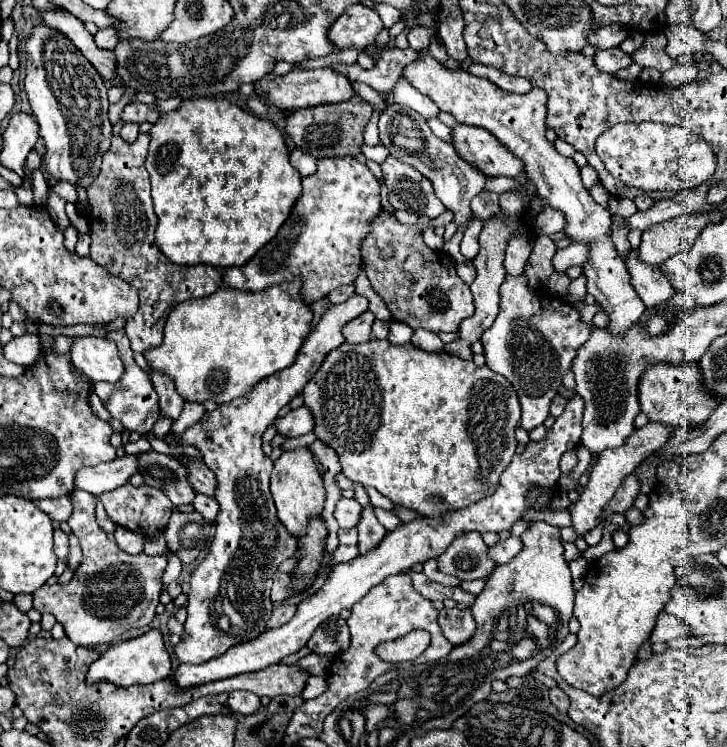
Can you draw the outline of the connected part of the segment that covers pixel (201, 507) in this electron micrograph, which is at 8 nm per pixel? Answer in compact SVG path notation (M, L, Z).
M197 493L195 501L193 501L193 507L195 511L199 511L207 521L215 521L215 515L219 511L217 507L217 501L213 497L205 497L203 493Z

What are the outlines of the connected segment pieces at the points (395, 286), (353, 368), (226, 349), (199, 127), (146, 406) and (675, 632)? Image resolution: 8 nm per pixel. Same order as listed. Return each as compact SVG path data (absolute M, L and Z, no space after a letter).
M383 211L373 221L361 255L373 291L383 297L395 321L407 323L413 329L441 333L457 331L459 323L473 315L475 307L469 285L457 277L455 263L445 251L433 251L423 243L417 225L401 225L393 215Z
M371 339L371 341L359 343L359 345L343 343L341 347L333 349L325 357L325 361L319 367L319 371L315 373L315 377L305 385L303 395L305 395L305 405L315 415L313 431L317 435L317 439L327 441L327 445L337 451L341 467L343 467L343 475L347 479L351 479L353 483L363 483L365 487L375 487L381 495L391 499L395 505L403 505L423 517L437 517L439 513L457 511L457 509L463 509L463 507L483 499L489 493L487 483L499 483L499 477L501 477L503 469L509 465L509 461L515 453L515 447L517 447L515 425L521 419L521 407L519 407L519 399L517 399L513 385L503 375L497 375L497 373L489 371L487 367L479 369L473 365L473 361L463 361L459 357L451 357L449 353L429 353L429 351L417 349L411 343L391 345L387 339Z
M299 279L287 281L283 285L271 285L259 293L221 287L213 295L207 295L203 299L183 301L175 305L175 309L171 309L171 313L167 315L163 343L155 349L149 349L145 353L145 359L153 371L171 375L175 379L177 391L187 401L203 403L205 399L211 399L215 403L227 403L235 397L243 397L247 389L263 377L291 367L295 363L299 347L311 333L313 311L309 309L309 303L303 301L301 287L303 285Z
M187 99L181 103L177 111L171 111L163 115L149 131L151 135L151 145L149 145L149 155L145 161L145 167L151 177L151 197L155 205L155 215L159 219L159 225L155 229L155 245L159 251L171 259L177 265L211 265L215 269L227 269L227 267L239 267L245 265L267 241L275 237L283 221L289 217L297 197L301 195L301 175L291 167L289 163L289 149L285 147L283 135L277 131L277 127L271 121L259 119L249 111L243 111L239 105L229 103L227 99Z
M123 329L111 331L111 333L107 333L107 339L111 339L111 341L117 345L119 355L121 355L121 359L123 359L123 363L125 363L125 373L123 373L123 377L121 377L117 383L95 383L95 385L93 385L93 391L99 395L101 403L103 403L105 409L113 415L113 419L119 419L119 421L125 425L127 431L137 431L139 435L145 435L145 433L149 433L149 431L153 429L155 421L159 419L157 393L155 393L153 385L151 385L149 375L143 373L143 371L137 367L125 331L123 331Z
M661 611L657 615L657 623L655 623L653 631L651 631L649 641L651 643L667 643L667 641L683 637L683 635L687 635L687 625L683 621L679 621L677 617Z

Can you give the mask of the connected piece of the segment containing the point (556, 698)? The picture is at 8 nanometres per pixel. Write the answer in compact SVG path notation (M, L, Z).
M559 687L549 689L549 699L551 699L551 703L553 703L561 713L567 713L567 709L569 709L569 697L567 697Z

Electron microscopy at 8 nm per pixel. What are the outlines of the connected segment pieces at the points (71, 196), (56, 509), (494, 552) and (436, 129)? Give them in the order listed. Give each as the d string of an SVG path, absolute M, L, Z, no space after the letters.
M59 181L59 183L55 183L53 191L55 191L61 199L65 199L67 203L75 203L75 201L77 201L77 191L75 191L75 185L71 185L69 181Z
M57 497L57 499L47 499L47 501L33 501L33 503L57 523L67 521L69 515L71 515L71 501L69 501L69 497Z
M509 537L509 539L499 541L495 547L491 547L491 549L489 549L489 557L491 557L493 561L497 561L499 565L503 565L503 563L511 561L521 549L523 549L521 539L517 539L517 537Z
M431 117L431 119L427 119L427 125L431 127L431 131L437 135L437 137L441 137L441 139L445 139L445 141L451 141L451 129L447 127L447 125L443 125L437 117Z

